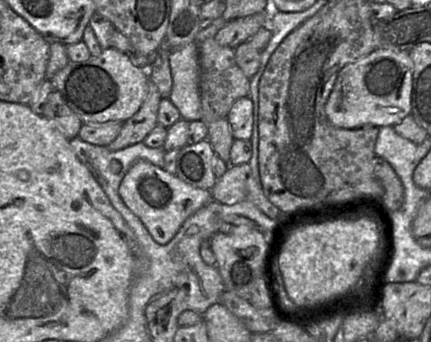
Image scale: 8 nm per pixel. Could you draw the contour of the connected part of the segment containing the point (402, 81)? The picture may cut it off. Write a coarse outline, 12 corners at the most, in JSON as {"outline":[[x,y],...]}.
{"outline":[[379,48],[345,65],[331,124],[394,126],[411,114],[408,51]]}

